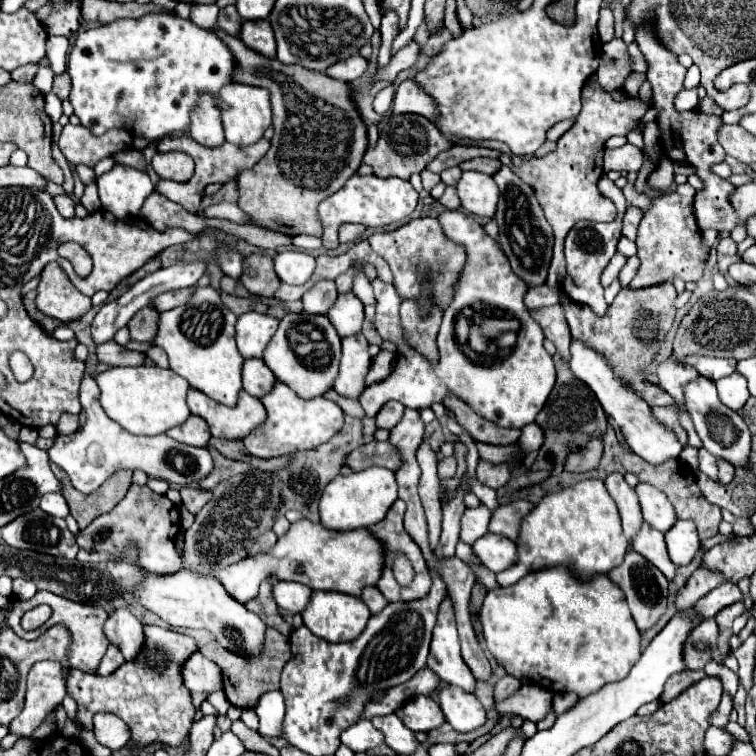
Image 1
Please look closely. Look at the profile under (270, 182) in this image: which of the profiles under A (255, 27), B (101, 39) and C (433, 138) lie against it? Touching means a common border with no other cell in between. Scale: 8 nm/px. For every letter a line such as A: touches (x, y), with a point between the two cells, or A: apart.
A: touches (254, 50)
B: touches (231, 52)
C: touches (364, 154)

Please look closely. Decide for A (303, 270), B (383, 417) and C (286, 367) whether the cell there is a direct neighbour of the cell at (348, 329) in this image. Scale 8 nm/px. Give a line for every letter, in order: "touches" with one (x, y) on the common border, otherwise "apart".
A: apart
B: apart
C: touches (333, 325)

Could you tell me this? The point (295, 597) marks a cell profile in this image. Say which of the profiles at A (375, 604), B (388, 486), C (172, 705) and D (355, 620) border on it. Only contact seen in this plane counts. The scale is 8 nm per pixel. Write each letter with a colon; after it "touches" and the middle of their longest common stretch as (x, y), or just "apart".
A: apart
B: apart
C: apart
D: touches (307, 603)

